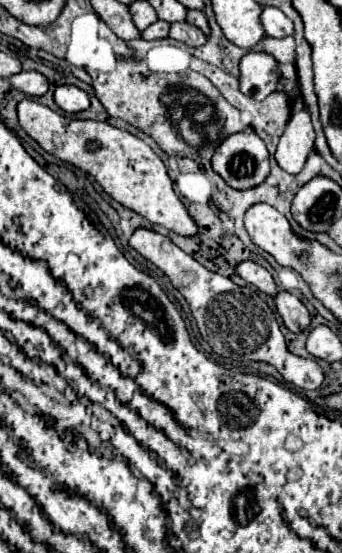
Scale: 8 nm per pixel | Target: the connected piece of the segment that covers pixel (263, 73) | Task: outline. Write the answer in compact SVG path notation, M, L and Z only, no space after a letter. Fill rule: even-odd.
M248 51L240 61L240 91L256 101L276 91L280 69L272 55Z

